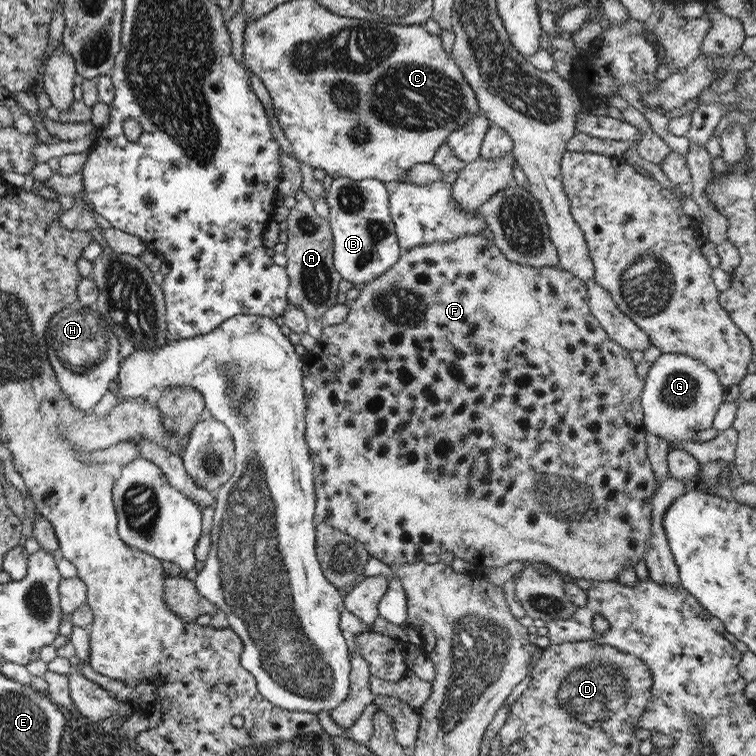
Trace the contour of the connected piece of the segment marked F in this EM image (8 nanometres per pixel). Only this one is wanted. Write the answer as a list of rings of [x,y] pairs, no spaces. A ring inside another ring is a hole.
[[[479,233],[476,235],[463,235],[456,239],[444,243],[423,244],[405,251],[399,255],[397,262],[388,268],[381,276],[375,278],[371,282],[364,285],[363,289],[359,290],[359,295],[350,301],[348,313],[345,320],[335,325],[323,325],[321,335],[317,339],[315,346],[309,355],[302,356],[302,387],[304,392],[304,401],[306,402],[304,421],[305,421],[305,442],[309,451],[309,458],[313,465],[313,486],[315,491],[315,508],[314,518],[316,522],[327,523],[330,527],[343,531],[351,536],[357,542],[361,542],[369,557],[373,557],[379,562],[394,568],[399,565],[409,565],[422,561],[427,554],[439,555],[443,552],[450,552],[453,557],[457,557],[471,566],[477,567],[501,567],[514,561],[523,561],[528,564],[546,564],[549,565],[554,572],[557,572],[568,579],[585,579],[586,581],[617,581],[619,573],[623,567],[633,567],[637,561],[645,557],[646,536],[650,536],[650,514],[652,514],[652,506],[650,500],[656,489],[656,480],[651,471],[649,461],[647,460],[647,442],[645,441],[646,430],[644,429],[642,418],[643,411],[640,407],[640,394],[643,388],[643,379],[635,374],[635,368],[631,363],[629,351],[626,351],[620,344],[611,340],[607,333],[601,328],[597,319],[590,313],[588,307],[588,294],[586,284],[573,276],[570,272],[557,267],[541,267],[533,268],[522,264],[514,263],[507,260],[503,253],[491,243],[491,239],[485,238]],[[525,470],[529,472],[529,480],[525,480],[527,484],[489,484],[489,482],[523,482],[523,478],[527,478]],[[549,478],[553,482],[561,480],[561,482],[569,482],[569,490],[573,494],[583,494],[583,498],[579,500],[569,500],[569,504],[573,502],[577,508],[581,510],[569,510],[569,518],[571,514],[577,516],[573,518],[575,522],[587,522],[587,520],[595,520],[595,530],[587,530],[587,532],[567,532],[571,534],[573,540],[561,542],[563,538],[563,530],[545,530],[545,532],[521,532],[525,530],[525,522],[523,516],[529,516],[531,520],[527,520],[527,528],[535,526],[535,518],[547,518],[547,528],[561,528],[563,524],[569,524],[571,520],[559,520],[555,516],[547,516],[547,508],[543,506],[541,500],[537,500],[539,492],[543,490],[543,486],[549,484]]]

